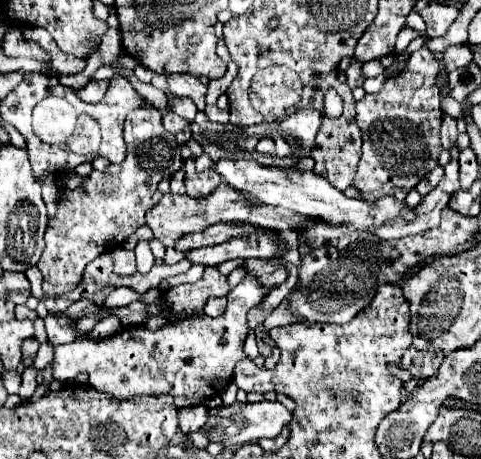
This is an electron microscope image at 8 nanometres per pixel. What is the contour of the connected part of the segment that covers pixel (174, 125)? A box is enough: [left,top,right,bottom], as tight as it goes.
[163,113,191,145]

